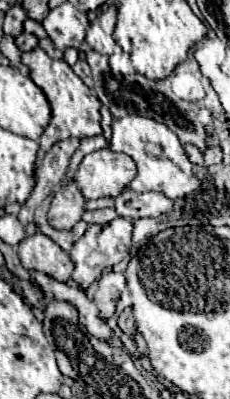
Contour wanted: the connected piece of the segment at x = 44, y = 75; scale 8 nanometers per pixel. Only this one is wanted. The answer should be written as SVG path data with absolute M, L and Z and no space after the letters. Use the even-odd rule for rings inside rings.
M40 47L32 49L30 53L22 53L22 65L28 67L30 71L30 79L44 91L50 107L52 107L52 119L48 123L48 127L44 129L42 137L38 139L40 149L38 149L38 157L36 157L36 173L40 167L40 161L44 157L44 153L62 139L68 137L94 137L102 133L100 127L100 101L98 97L92 93L92 89L88 89L82 79L78 75L74 75L74 71L70 69L70 65L66 61L56 61L52 57L48 57Z

